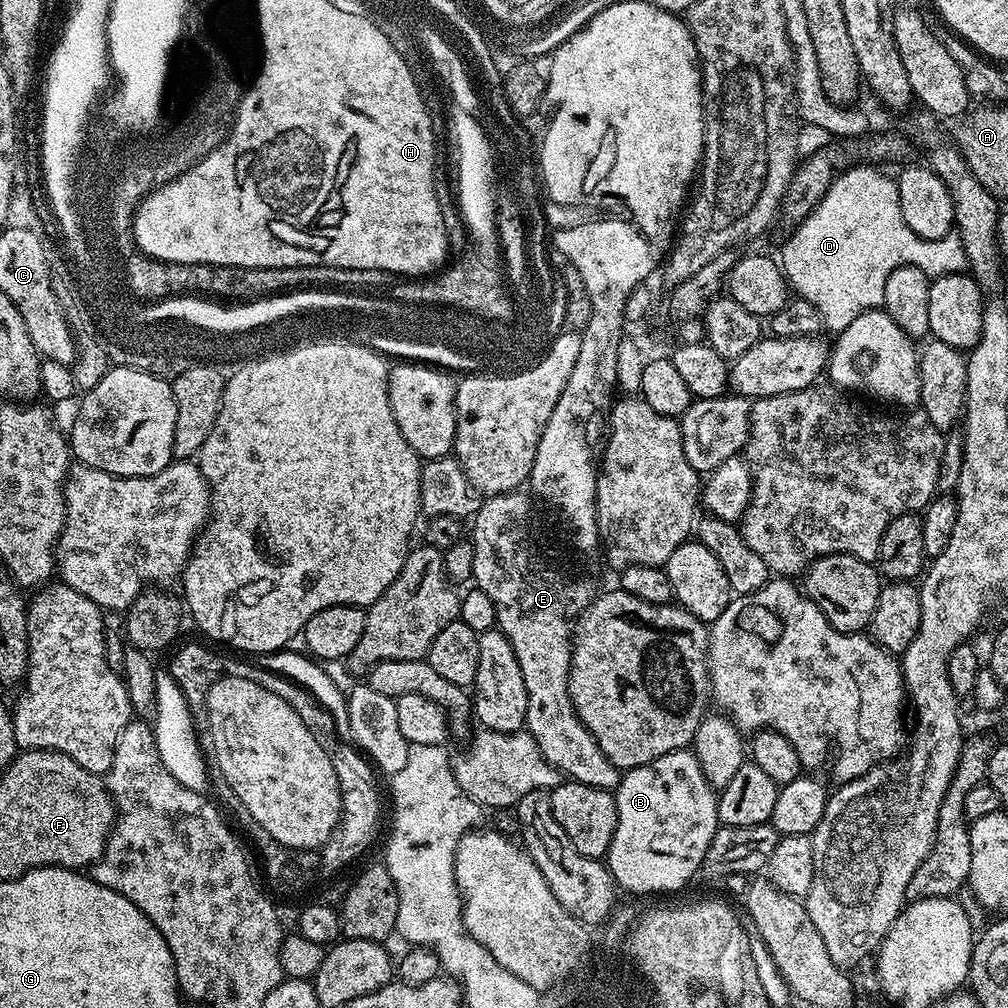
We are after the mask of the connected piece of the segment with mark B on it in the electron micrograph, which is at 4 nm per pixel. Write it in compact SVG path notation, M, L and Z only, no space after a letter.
M690 750L662 754L654 762L627 769L614 789L617 828L606 855L613 880L628 892L676 892L692 875L701 871L706 850L720 824L717 793L706 782L698 758Z

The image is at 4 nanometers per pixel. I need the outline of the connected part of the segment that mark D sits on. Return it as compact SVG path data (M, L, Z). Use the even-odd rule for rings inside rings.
M853 166L841 171L807 218L793 229L794 234L785 244L780 257L781 268L793 293L799 299L817 306L821 325L836 334L850 326L858 314L883 305L886 278L890 278L895 268L909 264L925 272L928 277L935 278L964 272L968 267L966 250L962 246L959 232L951 230L937 240L924 240L910 230L899 209L897 181L880 172L883 171L876 166Z

